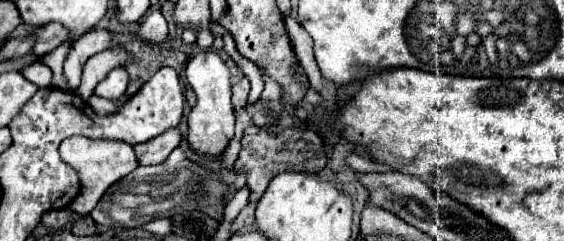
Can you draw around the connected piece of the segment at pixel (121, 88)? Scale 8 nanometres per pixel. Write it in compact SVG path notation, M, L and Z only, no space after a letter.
M122 67L118 71L110 71L110 75L102 83L98 83L94 95L118 103L126 95L126 85L128 85L128 71Z

